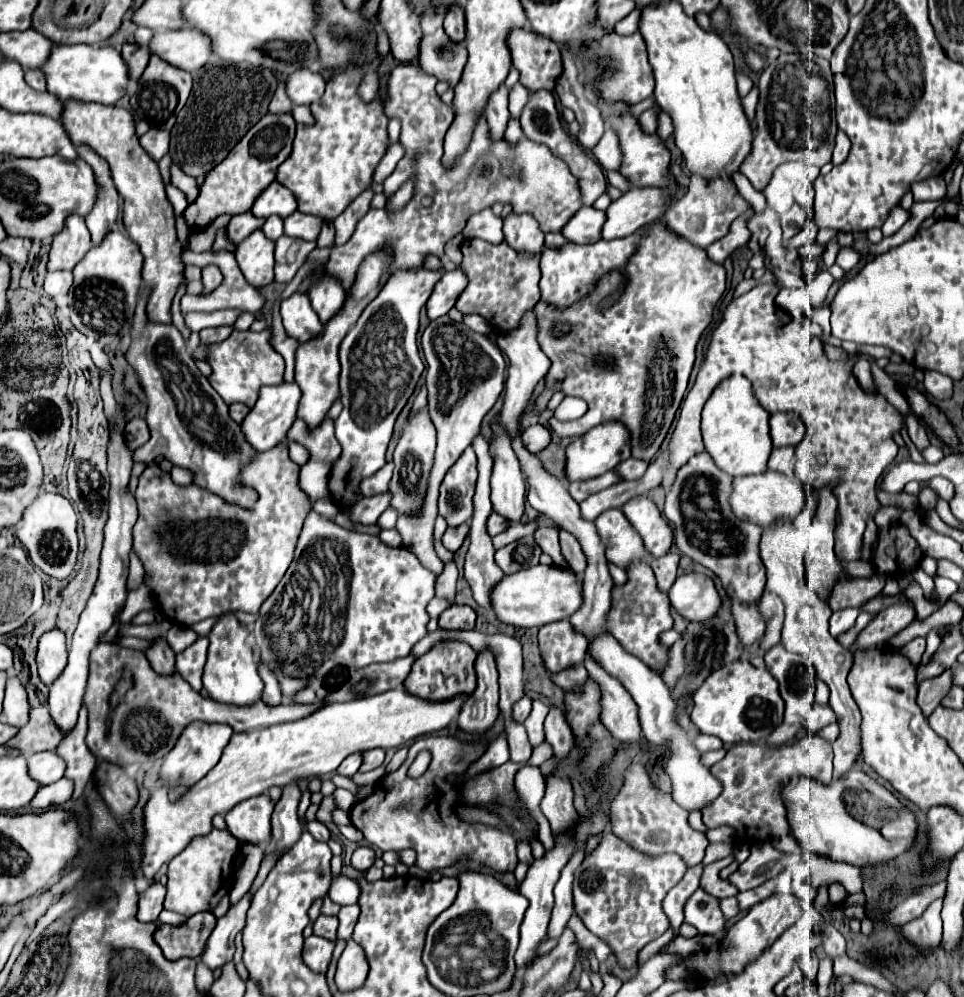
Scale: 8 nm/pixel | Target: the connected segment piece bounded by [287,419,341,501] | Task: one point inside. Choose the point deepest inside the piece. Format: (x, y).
(321, 442)

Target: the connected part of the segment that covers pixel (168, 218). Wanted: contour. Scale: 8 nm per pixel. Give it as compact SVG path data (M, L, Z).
M65 101L65 111L61 117L65 131L75 145L87 143L101 155L109 167L111 177L119 195L123 197L123 223L129 237L139 245L143 255L143 281L151 287L151 297L147 305L149 319L155 323L171 323L171 301L183 277L181 245L175 235L175 215L173 205L165 195L165 185L159 175L157 163L145 153L135 135L135 121L127 109L107 107L99 103L75 103Z

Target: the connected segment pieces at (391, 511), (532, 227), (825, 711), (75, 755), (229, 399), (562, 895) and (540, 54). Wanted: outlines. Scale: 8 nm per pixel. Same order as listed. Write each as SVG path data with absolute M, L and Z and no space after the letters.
M389 507L389 509L381 515L381 519L379 519L377 523L381 525L381 529L393 529L397 517L399 517L399 511L397 511L395 507Z
M529 213L509 215L503 221L503 233L509 247L521 253L541 253L543 249L543 231Z
M815 703L813 709L809 711L809 715L805 717L805 729L809 733L817 733L821 727L825 727L829 723L835 723L835 713L833 713L833 709L829 705Z
M82 702L81 706L79 721L77 721L75 729L59 745L59 755L61 755L61 759L65 757L65 763L67 763L65 777L73 781L71 801L75 801L75 799L79 799L83 795L83 789L85 789L89 777L91 777L91 771L95 769L95 757L85 745L85 733L87 733L88 729L88 711L84 702Z
M267 329L261 333L233 331L229 339L209 345L209 365L213 367L213 375L209 377L209 381L227 405L245 403L253 407L259 395L259 387L283 383L285 363L283 357L271 347L269 337L271 335Z
M581 847L581 851L575 851L569 857L569 863L563 867L559 881L555 885L555 907L553 907L553 915L551 915L551 923L549 923L549 937L561 937L569 917L573 915L573 895L571 895L571 883L573 883L573 873L579 867L581 859L585 859L585 847Z
M515 29L509 35L509 49L513 65L521 73L519 81L529 91L555 91L557 79L563 71L561 51L557 43L527 29Z

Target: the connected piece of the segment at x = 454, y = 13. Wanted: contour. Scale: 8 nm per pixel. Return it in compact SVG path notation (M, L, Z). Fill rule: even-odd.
M451 7L449 15L445 15L445 33L455 43L461 43L465 39L465 15L461 7Z

